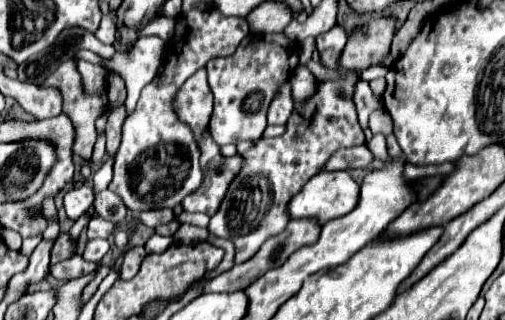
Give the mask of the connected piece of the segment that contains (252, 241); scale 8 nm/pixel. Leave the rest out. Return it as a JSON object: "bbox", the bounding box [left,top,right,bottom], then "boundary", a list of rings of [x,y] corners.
{"bbox":[208,73,364,263],"boundary":[[[346,73],[338,81],[320,81],[318,91],[310,99],[294,105],[294,115],[288,119],[284,135],[260,139],[244,153],[244,167],[228,187],[218,213],[208,225],[208,231],[216,237],[236,239],[234,263],[248,261],[266,239],[284,231],[288,223],[286,203],[312,175],[324,169],[324,163],[328,163],[338,149],[364,143],[364,131],[358,125],[356,107],[352,103],[356,81],[356,73]]]}

